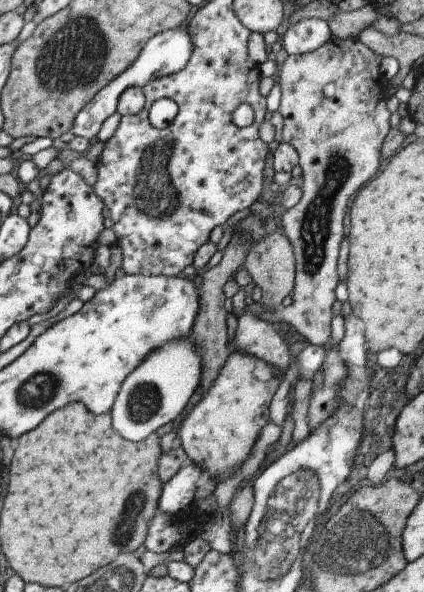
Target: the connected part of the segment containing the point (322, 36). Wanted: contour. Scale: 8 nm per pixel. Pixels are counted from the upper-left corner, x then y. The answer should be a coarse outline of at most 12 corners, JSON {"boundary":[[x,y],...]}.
{"boundary":[[303,19],[285,30],[288,55],[315,51],[331,37],[328,23]]}

